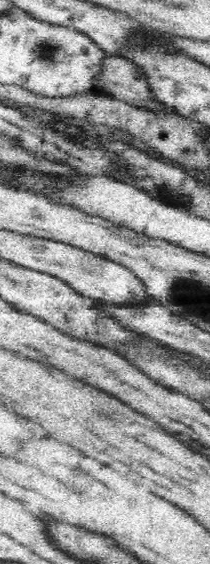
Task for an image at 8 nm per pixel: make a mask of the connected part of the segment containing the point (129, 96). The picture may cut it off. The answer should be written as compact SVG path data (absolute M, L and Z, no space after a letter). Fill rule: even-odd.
M108 55L105 61L104 74L97 84L102 92L137 107L144 106L144 102L153 97L139 67L118 55Z

